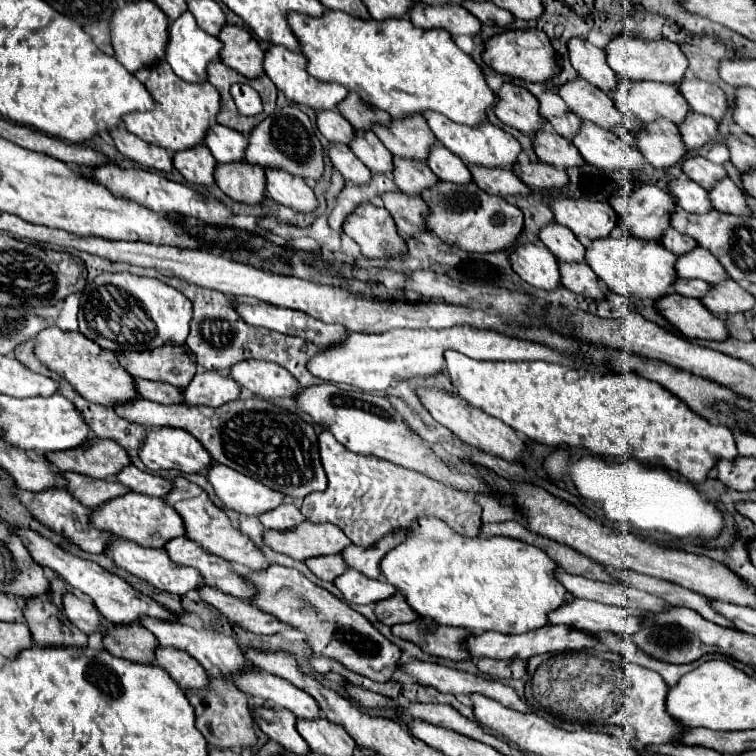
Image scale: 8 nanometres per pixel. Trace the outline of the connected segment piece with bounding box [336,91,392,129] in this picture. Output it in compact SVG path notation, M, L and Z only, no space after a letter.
M352 91L346 95L344 101L340 101L340 105L336 109L342 113L342 117L346 117L346 121L354 129L370 129L372 123L388 125L392 119L382 109L372 109L372 105L360 101L360 95L352 93Z

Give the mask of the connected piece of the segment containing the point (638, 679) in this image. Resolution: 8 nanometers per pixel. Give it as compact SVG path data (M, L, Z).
M586 651L576 653L558 653L552 655L548 661L540 663L538 669L532 673L532 695L540 707L546 711L576 723L604 723L604 725L632 725L636 729L636 737L644 745L660 745L668 741L680 741L682 725L666 711L666 695L668 687L664 679L650 669L632 665L620 657L612 657L612 661L600 659Z

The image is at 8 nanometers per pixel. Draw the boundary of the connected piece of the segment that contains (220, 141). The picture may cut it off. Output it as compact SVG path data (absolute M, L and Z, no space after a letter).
M216 123L212 125L212 129L208 129L208 137L204 137L204 145L210 149L212 157L218 163L232 163L244 159L248 141L242 133Z

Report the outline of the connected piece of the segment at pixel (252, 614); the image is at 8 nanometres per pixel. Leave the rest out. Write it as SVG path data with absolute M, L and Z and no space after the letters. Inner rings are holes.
M204 585L204 587L198 589L198 593L200 593L200 599L204 603L216 607L224 617L232 619L236 625L240 625L242 629L248 629L252 633L274 635L274 633L280 633L280 631L290 629L288 625L284 625L282 621L278 621L270 613L258 609L250 601L242 601L238 597L226 595L220 589L214 589L214 587Z

